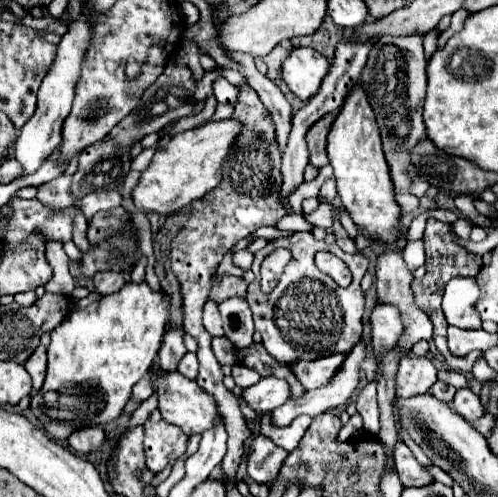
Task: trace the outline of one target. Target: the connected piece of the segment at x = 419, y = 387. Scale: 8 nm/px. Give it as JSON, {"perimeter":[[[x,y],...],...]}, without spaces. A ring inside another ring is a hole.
{"perimeter":[[[402,357],[396,373],[396,395],[406,399],[428,393],[436,383],[436,367],[428,357]]]}

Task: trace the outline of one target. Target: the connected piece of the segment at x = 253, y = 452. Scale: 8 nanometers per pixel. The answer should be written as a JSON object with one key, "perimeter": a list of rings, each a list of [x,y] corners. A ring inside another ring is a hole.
{"perimeter":[[[256,435],[248,453],[248,475],[254,481],[272,481],[278,477],[278,471],[286,457],[286,449],[276,447],[268,437]]]}

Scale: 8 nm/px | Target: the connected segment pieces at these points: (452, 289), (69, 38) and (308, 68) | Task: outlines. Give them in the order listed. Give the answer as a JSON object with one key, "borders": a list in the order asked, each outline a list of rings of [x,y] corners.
{"borders":[[[[456,277],[452,279],[444,289],[442,309],[446,315],[448,325],[460,327],[460,329],[480,329],[482,321],[476,311],[480,289],[474,279]]],[[[80,15],[80,19],[70,23],[68,33],[58,43],[56,61],[54,61],[50,73],[44,77],[40,91],[38,91],[36,113],[20,129],[20,135],[14,143],[14,159],[22,165],[22,177],[34,173],[56,151],[56,147],[62,141],[62,123],[68,117],[72,101],[74,101],[74,87],[76,87],[76,81],[80,79],[78,75],[80,75],[82,57],[90,45],[90,35],[92,35],[90,29],[92,29],[90,21],[86,21],[86,17]]],[[[310,47],[292,49],[282,65],[282,79],[288,89],[302,101],[308,101],[318,93],[326,73],[330,71],[328,59]]]]}

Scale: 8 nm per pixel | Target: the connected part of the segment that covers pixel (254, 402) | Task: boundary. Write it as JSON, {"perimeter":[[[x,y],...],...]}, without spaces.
{"perimeter":[[[266,377],[260,379],[256,385],[248,387],[242,397],[254,411],[272,411],[290,399],[290,385],[286,379]]]}

